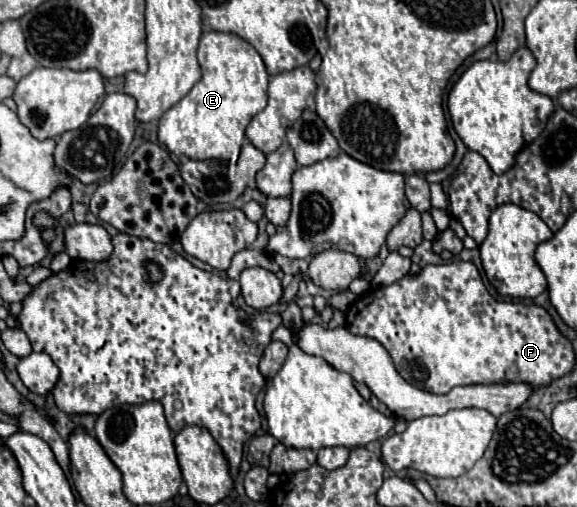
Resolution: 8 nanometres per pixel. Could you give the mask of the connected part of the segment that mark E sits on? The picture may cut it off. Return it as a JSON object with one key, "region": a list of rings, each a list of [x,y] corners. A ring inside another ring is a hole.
{"region":[[[203,33],[197,59],[201,65],[201,81],[159,119],[158,141],[175,155],[235,164],[249,121],[267,105],[269,73],[261,55],[241,37],[231,33]]]}

